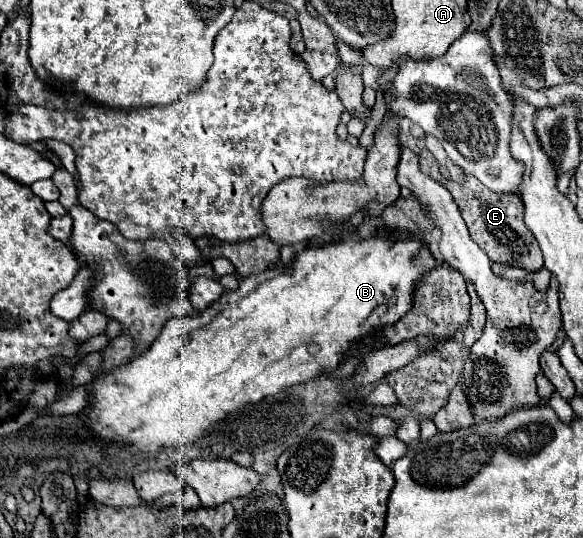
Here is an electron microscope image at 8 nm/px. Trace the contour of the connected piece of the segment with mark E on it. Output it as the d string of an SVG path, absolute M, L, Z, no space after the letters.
M423 149L419 153L419 167L423 169L423 173L431 175L435 181L439 181L441 185L445 185L447 191L451 191L455 203L461 209L461 215L469 227L469 235L471 239L487 253L487 257L491 261L499 261L499 263L507 263L507 265L517 265L521 269L527 271L539 271L543 267L543 255L539 249L539 243L535 241L533 233L527 229L527 225L523 223L523 201L519 195L515 193L491 193L491 189L487 189L483 183L475 181L475 177L467 177L467 181L463 185L447 181L441 177L439 167L435 157Z

